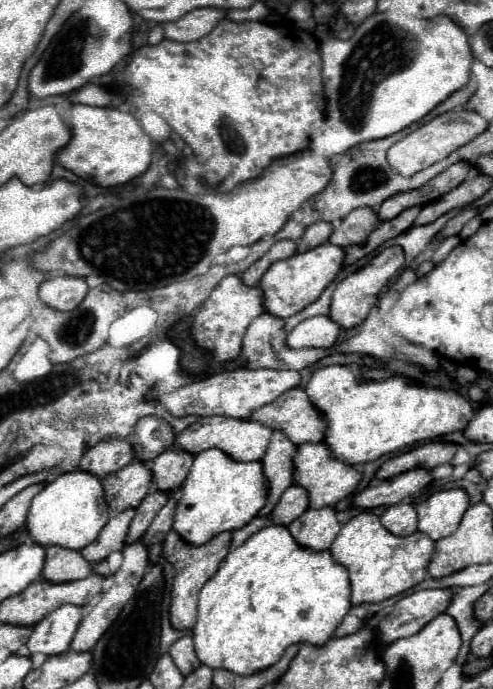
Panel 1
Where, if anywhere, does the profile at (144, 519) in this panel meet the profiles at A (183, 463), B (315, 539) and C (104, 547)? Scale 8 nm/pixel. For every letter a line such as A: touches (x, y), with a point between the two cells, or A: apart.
A: touches (162, 491)
B: apart
C: touches (128, 527)

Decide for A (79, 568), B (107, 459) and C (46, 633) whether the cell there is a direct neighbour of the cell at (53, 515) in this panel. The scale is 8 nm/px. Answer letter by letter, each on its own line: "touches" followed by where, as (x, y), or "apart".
A: touches (64, 548)
B: touches (89, 473)
C: apart

